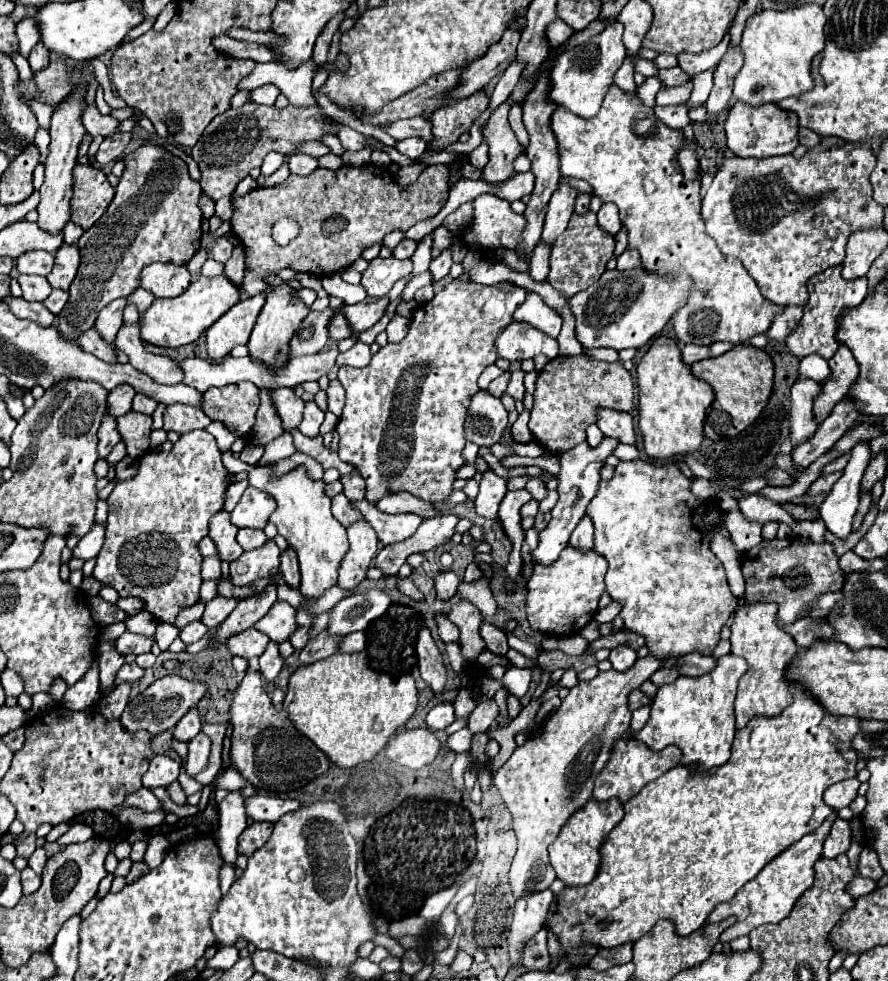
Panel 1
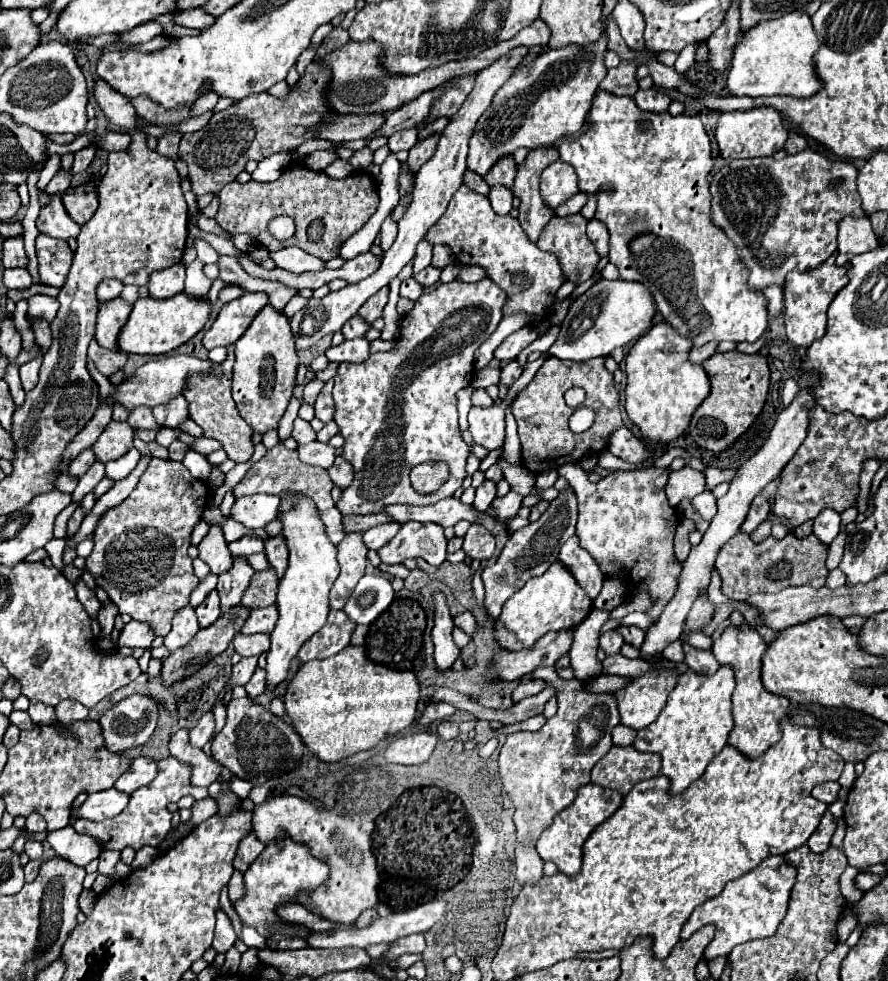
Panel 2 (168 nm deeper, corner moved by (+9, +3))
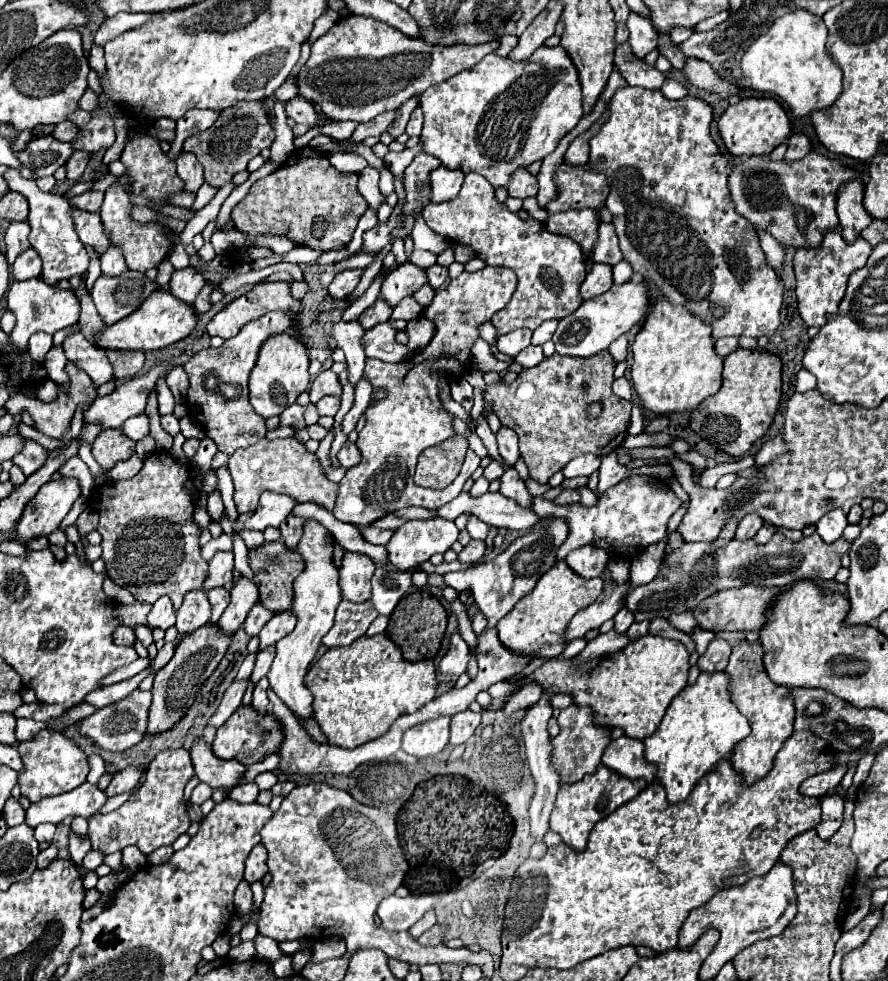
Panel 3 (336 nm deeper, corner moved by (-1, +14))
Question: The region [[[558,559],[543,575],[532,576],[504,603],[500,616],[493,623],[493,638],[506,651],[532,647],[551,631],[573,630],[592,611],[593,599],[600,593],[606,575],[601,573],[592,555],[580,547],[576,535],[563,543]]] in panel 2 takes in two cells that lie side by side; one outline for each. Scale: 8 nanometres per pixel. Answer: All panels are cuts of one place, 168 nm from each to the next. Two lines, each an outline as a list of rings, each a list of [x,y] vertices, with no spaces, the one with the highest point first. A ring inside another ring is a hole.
[[[576,535],[563,543],[558,559],[571,572],[576,583],[586,591],[588,597],[596,599],[606,575],[601,573],[592,555],[580,547]]]
[[[560,560],[552,563],[543,575],[532,576],[524,587],[506,600],[500,616],[495,619],[494,639],[506,651],[521,651],[551,631],[573,630],[593,609],[593,599],[572,577]]]

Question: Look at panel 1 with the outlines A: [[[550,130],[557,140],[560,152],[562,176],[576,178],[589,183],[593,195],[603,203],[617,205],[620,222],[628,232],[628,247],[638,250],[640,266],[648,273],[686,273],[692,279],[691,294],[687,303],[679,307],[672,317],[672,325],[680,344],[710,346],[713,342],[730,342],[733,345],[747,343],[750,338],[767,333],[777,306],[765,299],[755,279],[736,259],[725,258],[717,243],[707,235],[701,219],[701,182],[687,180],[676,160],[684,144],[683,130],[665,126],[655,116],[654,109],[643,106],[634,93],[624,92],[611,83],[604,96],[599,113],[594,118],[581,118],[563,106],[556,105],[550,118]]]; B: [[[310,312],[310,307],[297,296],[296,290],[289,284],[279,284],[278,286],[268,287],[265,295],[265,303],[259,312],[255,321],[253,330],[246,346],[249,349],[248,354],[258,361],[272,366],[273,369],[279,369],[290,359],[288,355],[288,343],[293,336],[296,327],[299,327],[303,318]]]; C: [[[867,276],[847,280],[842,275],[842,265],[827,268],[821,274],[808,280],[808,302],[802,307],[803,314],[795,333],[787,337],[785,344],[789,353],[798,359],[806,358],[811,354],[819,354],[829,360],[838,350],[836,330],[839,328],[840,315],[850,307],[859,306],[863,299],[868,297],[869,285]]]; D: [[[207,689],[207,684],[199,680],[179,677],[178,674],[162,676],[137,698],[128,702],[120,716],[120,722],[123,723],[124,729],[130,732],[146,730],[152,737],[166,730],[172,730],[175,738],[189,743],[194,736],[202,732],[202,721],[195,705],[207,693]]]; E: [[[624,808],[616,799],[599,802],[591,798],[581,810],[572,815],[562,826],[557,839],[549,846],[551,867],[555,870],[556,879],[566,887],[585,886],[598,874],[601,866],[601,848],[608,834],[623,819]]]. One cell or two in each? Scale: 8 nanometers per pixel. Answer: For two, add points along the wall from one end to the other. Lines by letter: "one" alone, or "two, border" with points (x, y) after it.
A: one
B: one
C: one
D: two, border (194, 706), (176, 722), (172, 729)
E: one

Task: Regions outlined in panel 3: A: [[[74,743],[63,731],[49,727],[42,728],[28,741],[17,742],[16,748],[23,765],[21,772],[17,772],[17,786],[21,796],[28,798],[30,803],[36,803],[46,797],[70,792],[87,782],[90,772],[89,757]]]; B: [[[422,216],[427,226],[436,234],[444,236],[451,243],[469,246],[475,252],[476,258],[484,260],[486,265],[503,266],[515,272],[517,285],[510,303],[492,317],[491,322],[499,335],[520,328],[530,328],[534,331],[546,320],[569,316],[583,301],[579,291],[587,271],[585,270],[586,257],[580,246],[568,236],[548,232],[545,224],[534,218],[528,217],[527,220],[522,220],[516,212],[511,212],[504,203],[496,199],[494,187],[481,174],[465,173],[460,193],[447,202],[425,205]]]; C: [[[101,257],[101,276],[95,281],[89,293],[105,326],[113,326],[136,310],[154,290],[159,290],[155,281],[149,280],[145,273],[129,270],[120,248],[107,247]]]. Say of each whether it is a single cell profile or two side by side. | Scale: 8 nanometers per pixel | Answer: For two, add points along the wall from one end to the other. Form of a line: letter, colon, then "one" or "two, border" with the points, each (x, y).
A: one
B: one
C: two, border (129, 271), (124, 271), (119, 275), (102, 275)

